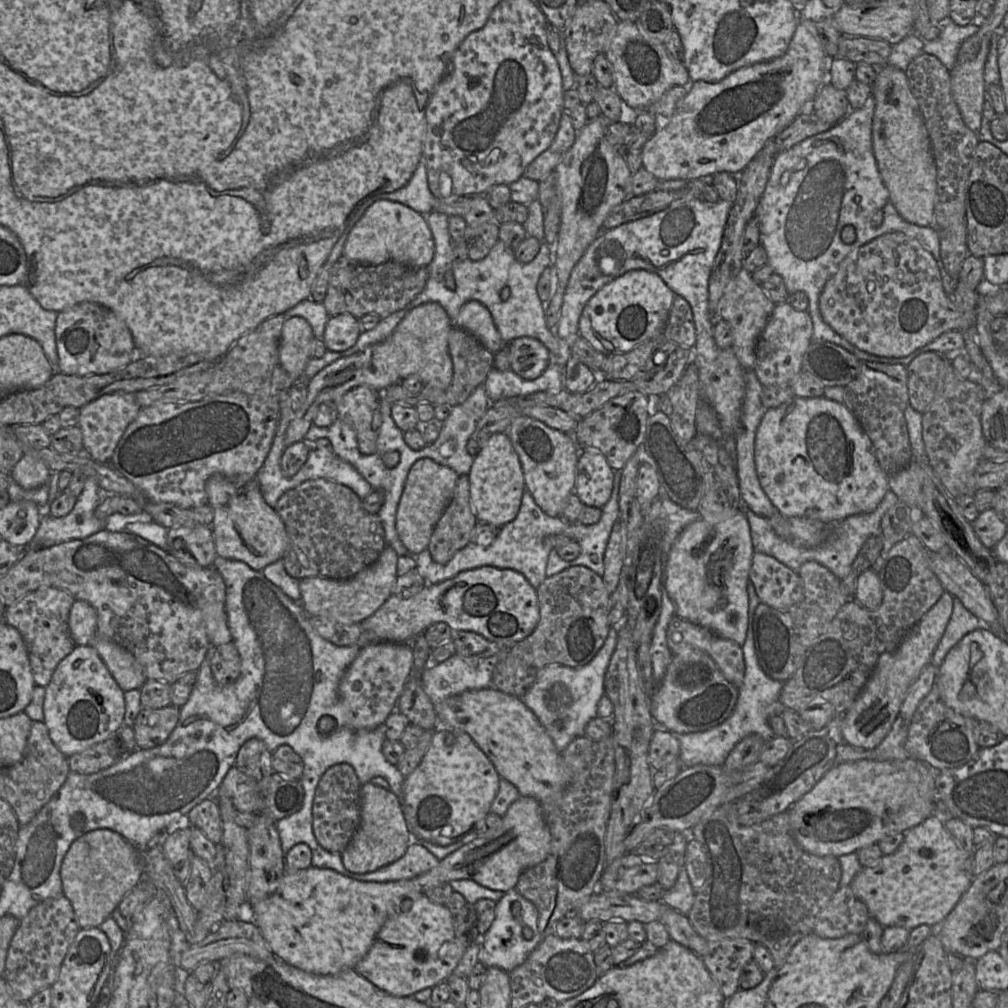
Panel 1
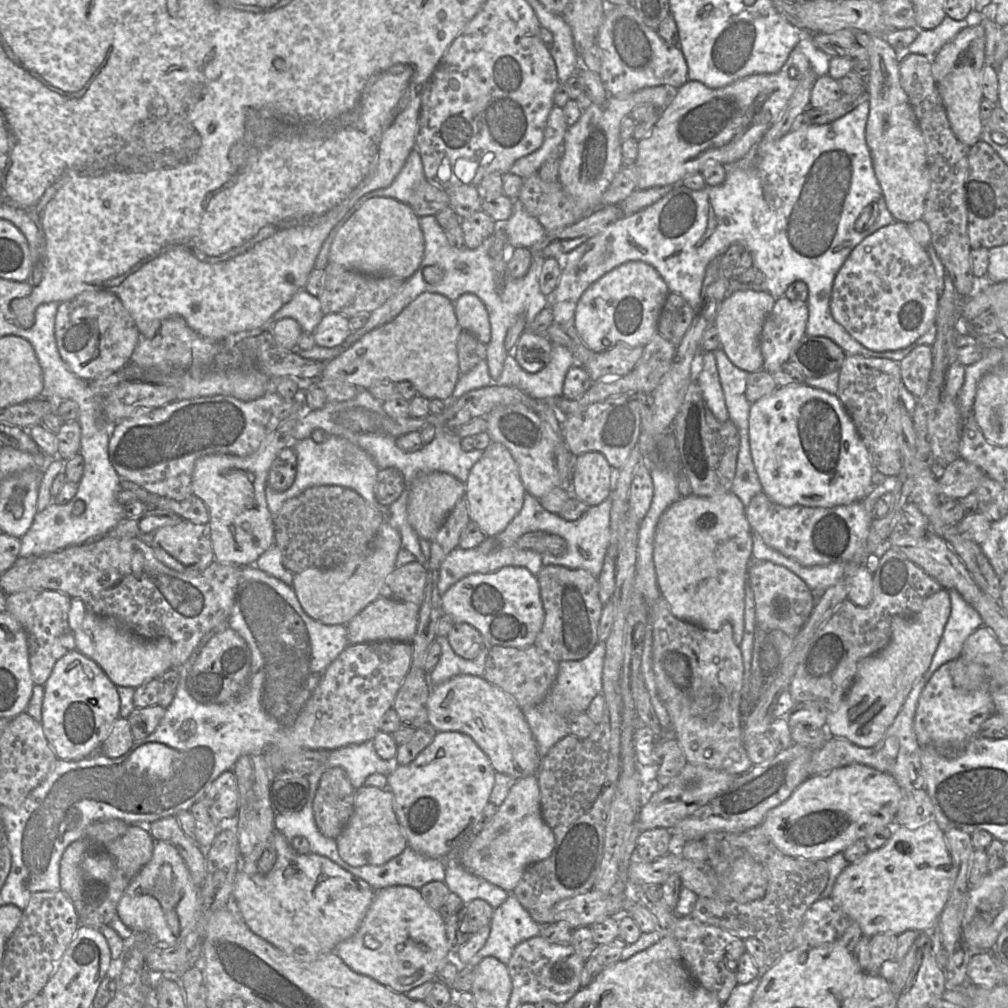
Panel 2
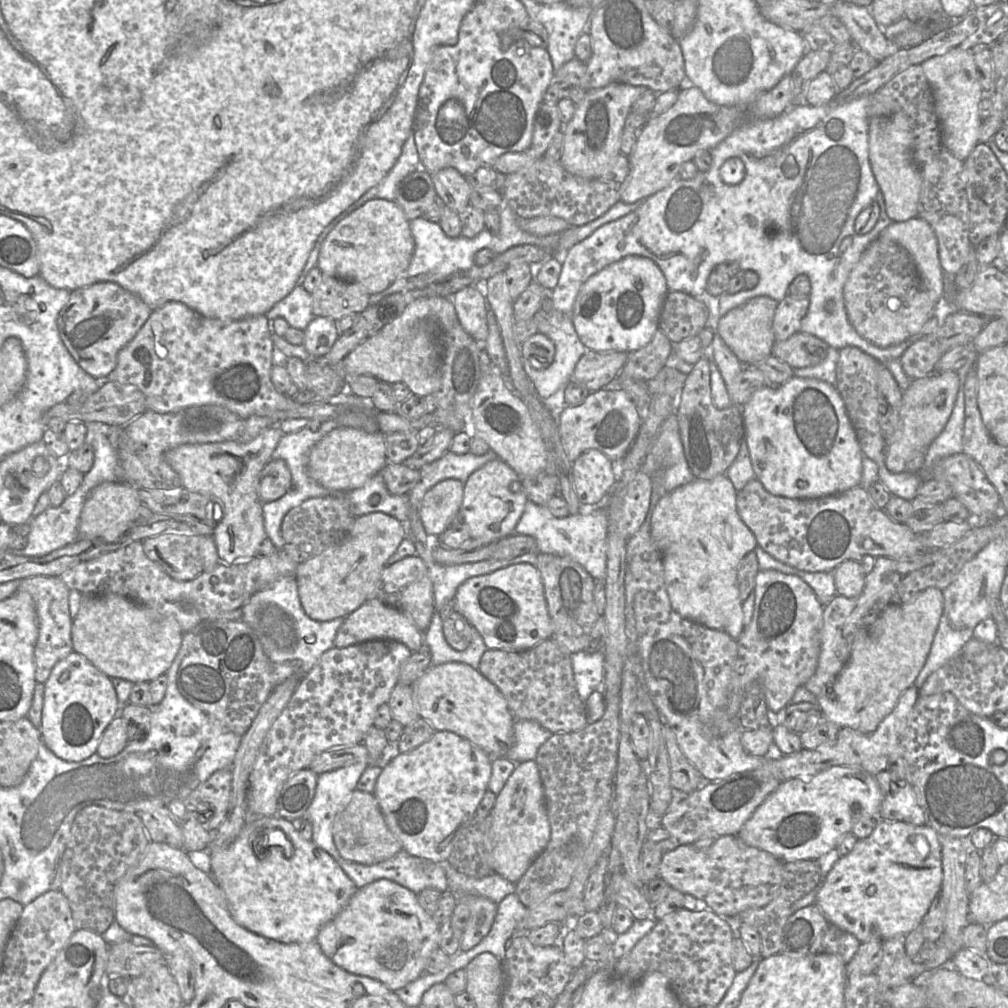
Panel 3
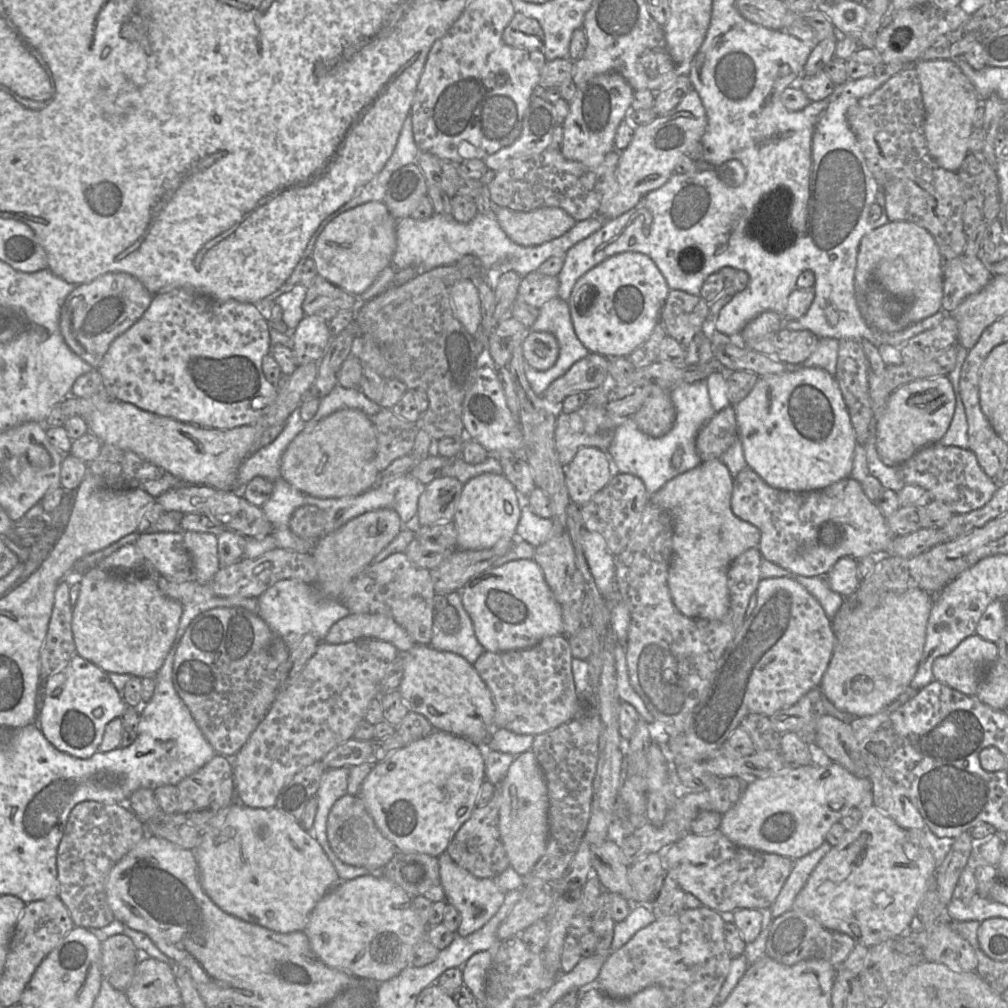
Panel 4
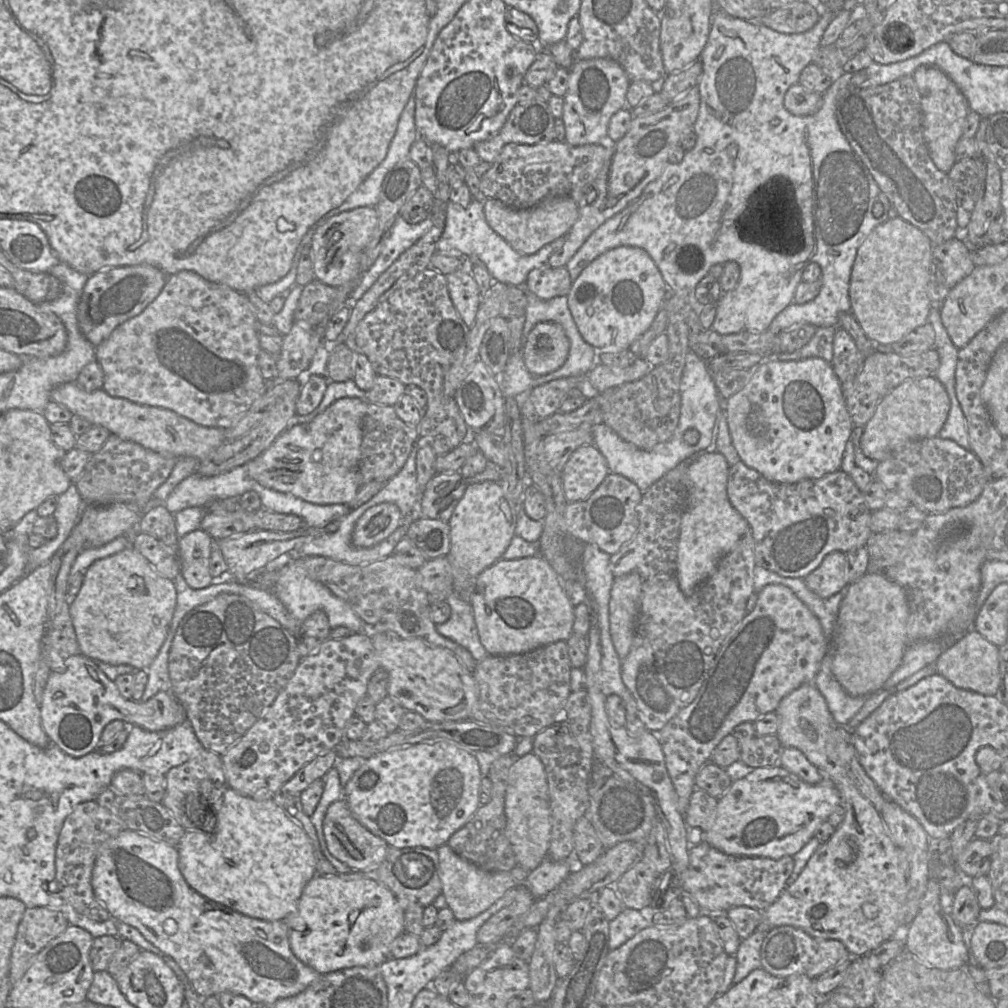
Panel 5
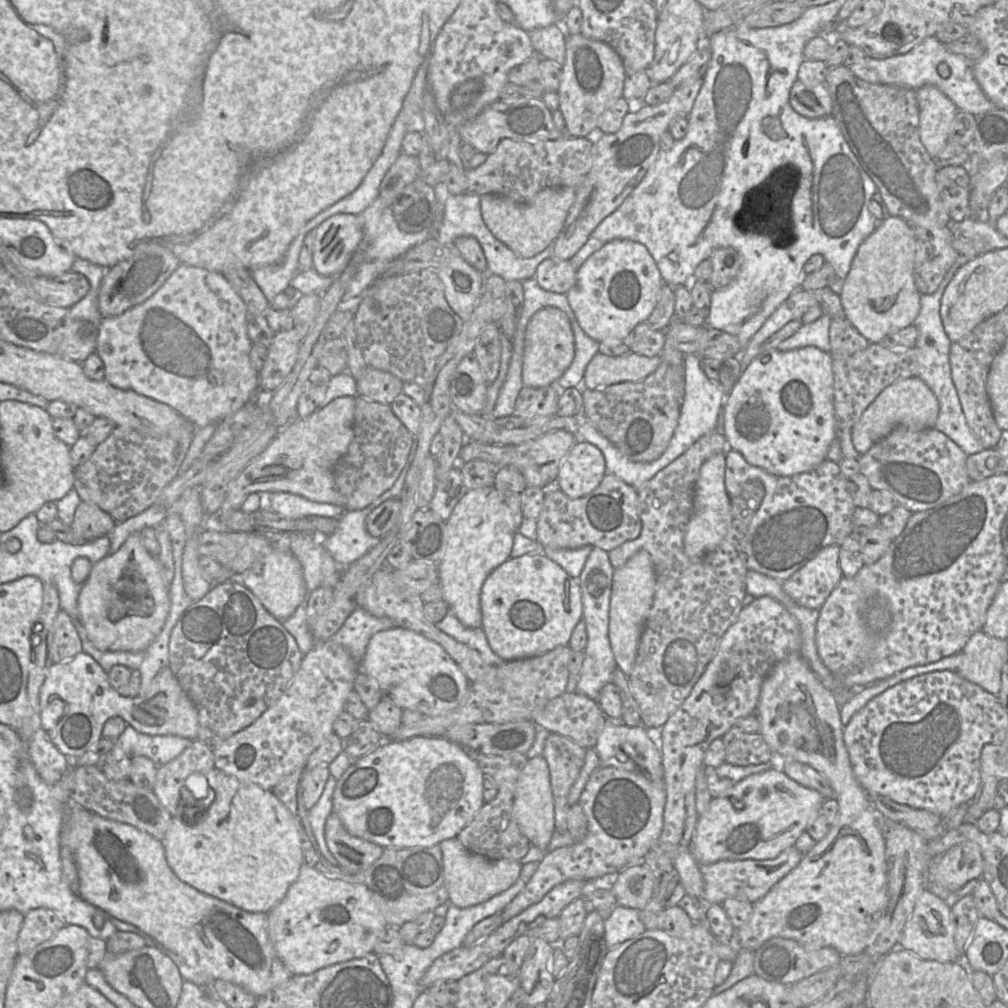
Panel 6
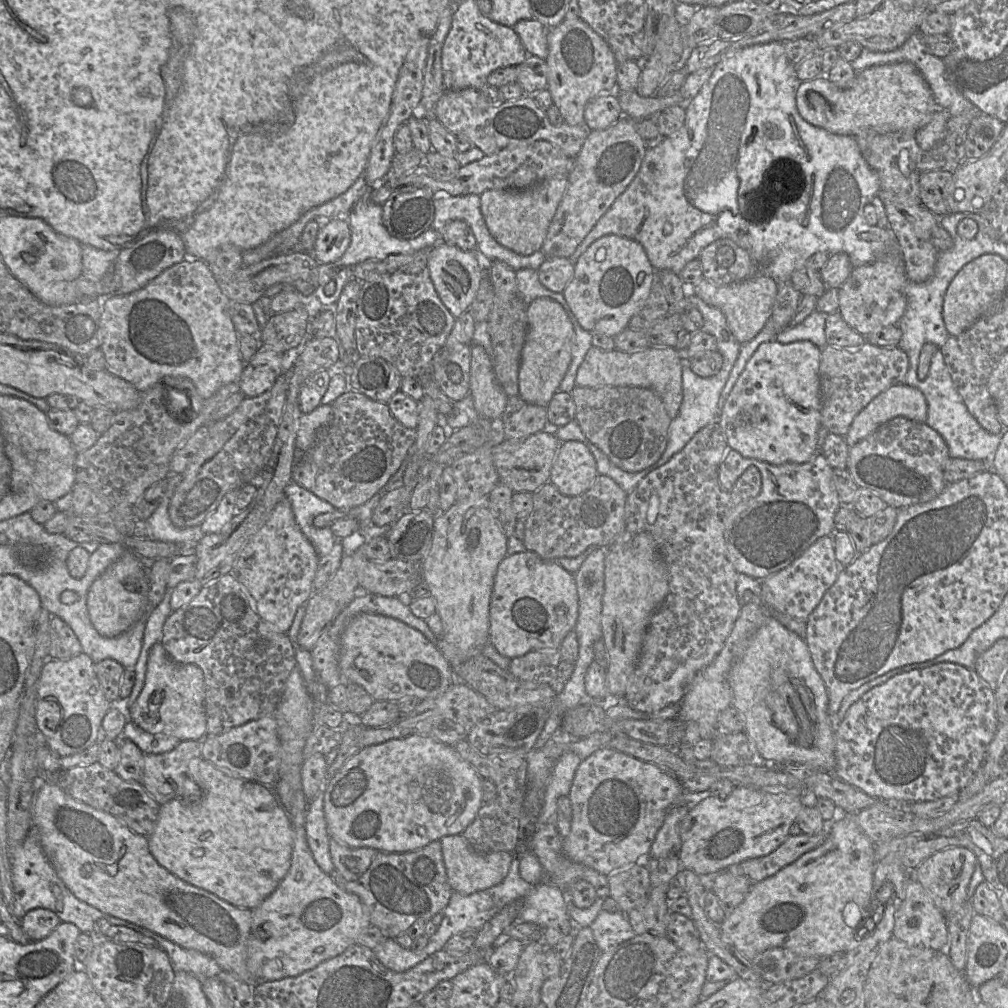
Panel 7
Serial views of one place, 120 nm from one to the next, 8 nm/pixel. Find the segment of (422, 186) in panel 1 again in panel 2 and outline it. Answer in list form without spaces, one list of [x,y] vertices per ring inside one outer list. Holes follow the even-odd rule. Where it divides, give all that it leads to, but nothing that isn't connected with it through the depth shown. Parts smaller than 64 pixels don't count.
[[[413,148],[392,184],[386,188],[377,189],[362,196],[344,218],[353,215],[364,202],[374,197],[392,197],[408,204],[415,190],[424,179],[426,177],[420,153],[416,148]]]

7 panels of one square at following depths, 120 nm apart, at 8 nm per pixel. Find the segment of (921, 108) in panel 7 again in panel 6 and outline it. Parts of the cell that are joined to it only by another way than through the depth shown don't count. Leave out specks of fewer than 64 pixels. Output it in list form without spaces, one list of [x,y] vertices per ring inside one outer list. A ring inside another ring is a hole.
[[[796,80],[790,90],[789,104],[797,114],[805,118],[832,115],[832,100],[825,84],[806,86]]]

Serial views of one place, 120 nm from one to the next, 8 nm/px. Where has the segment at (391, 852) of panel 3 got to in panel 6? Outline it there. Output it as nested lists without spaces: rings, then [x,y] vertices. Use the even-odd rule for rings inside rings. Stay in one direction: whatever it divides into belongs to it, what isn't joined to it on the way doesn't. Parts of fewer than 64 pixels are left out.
[[[334,812],[326,820],[325,839],[339,866],[348,873],[356,874],[365,870],[384,851],[378,844],[351,835]]]

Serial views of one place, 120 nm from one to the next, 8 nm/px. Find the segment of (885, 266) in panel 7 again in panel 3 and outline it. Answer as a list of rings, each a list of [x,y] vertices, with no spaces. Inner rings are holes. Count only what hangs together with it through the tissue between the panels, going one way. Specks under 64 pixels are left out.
[[[920,217],[892,222],[877,238],[894,242],[908,252],[930,298],[936,305],[942,304],[944,272],[939,262],[937,239],[928,222]]]

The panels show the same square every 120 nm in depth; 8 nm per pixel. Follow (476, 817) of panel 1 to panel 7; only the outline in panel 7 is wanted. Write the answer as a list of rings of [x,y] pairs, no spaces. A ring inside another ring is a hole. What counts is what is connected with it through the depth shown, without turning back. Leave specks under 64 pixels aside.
[[[411,735],[364,747],[352,756],[338,772],[330,775],[328,786],[324,793],[324,814],[329,836],[341,844],[349,847],[369,847],[378,852],[402,853],[423,848],[429,843],[440,840],[447,835],[462,834],[475,820],[483,803],[482,778],[475,768],[464,760],[453,746],[444,744],[431,737]]]

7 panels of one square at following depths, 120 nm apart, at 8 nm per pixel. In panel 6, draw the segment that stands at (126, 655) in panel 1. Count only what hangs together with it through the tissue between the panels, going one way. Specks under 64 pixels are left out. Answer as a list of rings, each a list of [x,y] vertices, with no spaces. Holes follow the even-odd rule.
[[[139,534],[130,535],[113,554],[91,568],[78,596],[78,613],[91,643],[101,651],[145,651],[161,632],[170,609],[169,586],[164,583],[155,556],[143,546]]]

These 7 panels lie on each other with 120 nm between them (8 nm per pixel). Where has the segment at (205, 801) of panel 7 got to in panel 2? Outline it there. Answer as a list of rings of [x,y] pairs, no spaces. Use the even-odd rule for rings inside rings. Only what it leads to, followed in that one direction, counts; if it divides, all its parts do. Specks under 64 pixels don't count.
[[[278,830],[271,837],[271,847],[275,848],[277,858],[269,873],[248,875],[238,871],[236,874],[232,898],[236,901],[243,921],[253,933],[297,960],[310,962],[334,952],[339,943],[357,931],[376,891],[365,880],[326,856],[312,852],[303,855],[296,853],[291,842]]]

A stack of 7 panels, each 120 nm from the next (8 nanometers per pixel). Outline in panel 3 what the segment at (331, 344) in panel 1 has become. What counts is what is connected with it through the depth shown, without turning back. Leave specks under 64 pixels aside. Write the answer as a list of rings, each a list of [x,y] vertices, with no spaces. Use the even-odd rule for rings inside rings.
[[[315,316],[304,330],[304,334],[303,346],[312,358],[327,354],[340,335],[335,321],[323,316]]]

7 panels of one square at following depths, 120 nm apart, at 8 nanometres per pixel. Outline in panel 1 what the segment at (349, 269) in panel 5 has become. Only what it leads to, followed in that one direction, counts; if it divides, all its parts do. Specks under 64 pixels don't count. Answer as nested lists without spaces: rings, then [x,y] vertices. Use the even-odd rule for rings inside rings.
[[[376,200],[368,207],[364,206],[361,211],[360,206],[356,207],[349,219],[347,227],[352,222],[354,222],[354,224],[349,231],[343,250],[343,256],[350,260],[369,265],[379,265],[388,261],[394,261],[418,268],[427,267],[434,258],[435,243],[426,216],[416,212],[407,205],[396,201]]]

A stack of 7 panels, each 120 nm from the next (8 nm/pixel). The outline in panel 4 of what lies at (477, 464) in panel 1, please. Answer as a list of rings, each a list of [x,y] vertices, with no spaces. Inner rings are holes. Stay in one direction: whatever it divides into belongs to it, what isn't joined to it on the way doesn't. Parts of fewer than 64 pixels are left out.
[[[483,473],[463,485],[453,523],[457,530],[457,548],[463,550],[488,549],[501,539],[516,539],[516,527],[521,509],[517,491],[503,474]]]

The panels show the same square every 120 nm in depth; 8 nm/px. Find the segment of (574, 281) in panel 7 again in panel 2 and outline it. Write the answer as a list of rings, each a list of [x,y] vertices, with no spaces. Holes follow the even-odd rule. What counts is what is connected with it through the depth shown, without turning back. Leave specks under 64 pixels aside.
[[[627,261],[584,291],[575,309],[573,326],[582,342],[595,353],[617,345],[644,347],[658,332],[659,316],[669,293],[654,267],[642,261]]]

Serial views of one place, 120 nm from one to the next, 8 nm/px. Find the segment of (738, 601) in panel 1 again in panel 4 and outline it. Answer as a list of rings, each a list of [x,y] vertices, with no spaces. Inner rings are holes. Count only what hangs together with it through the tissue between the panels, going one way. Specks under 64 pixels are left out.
[[[720,459],[701,462],[697,467],[667,482],[649,497],[649,503],[663,509],[673,525],[672,556],[667,585],[675,607],[689,618],[720,620],[729,611],[727,572],[730,564],[740,554],[759,546],[760,531],[754,525],[741,520],[731,509],[733,478]]]

